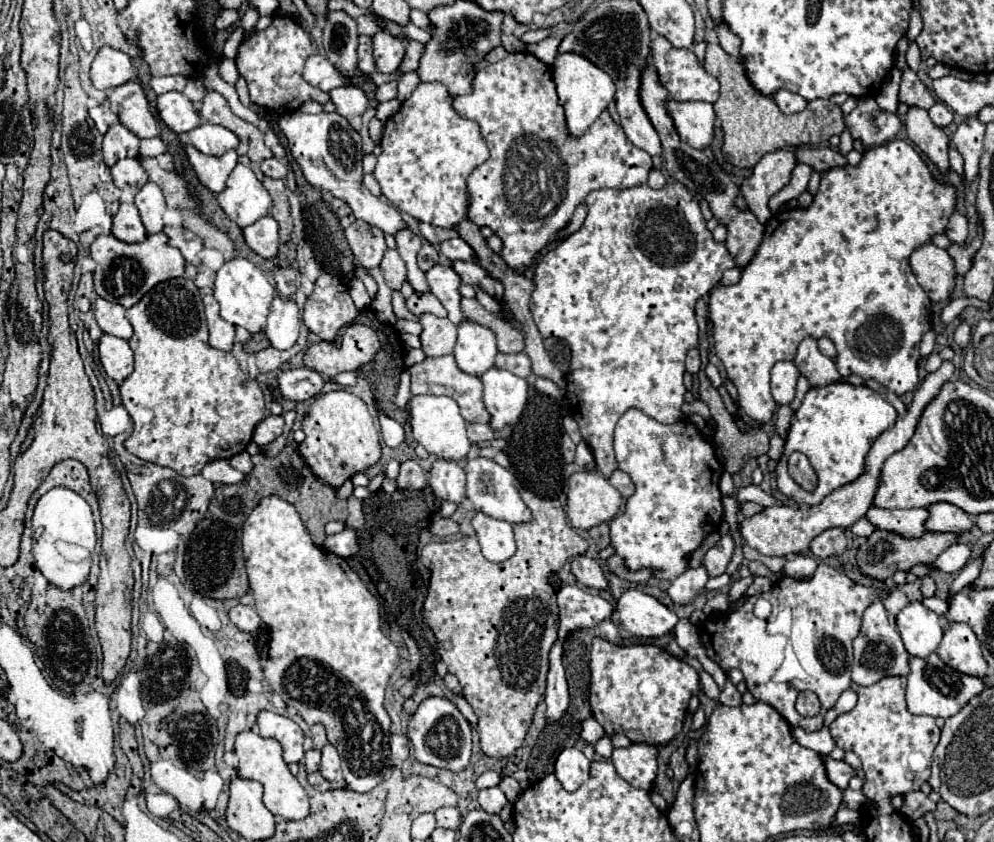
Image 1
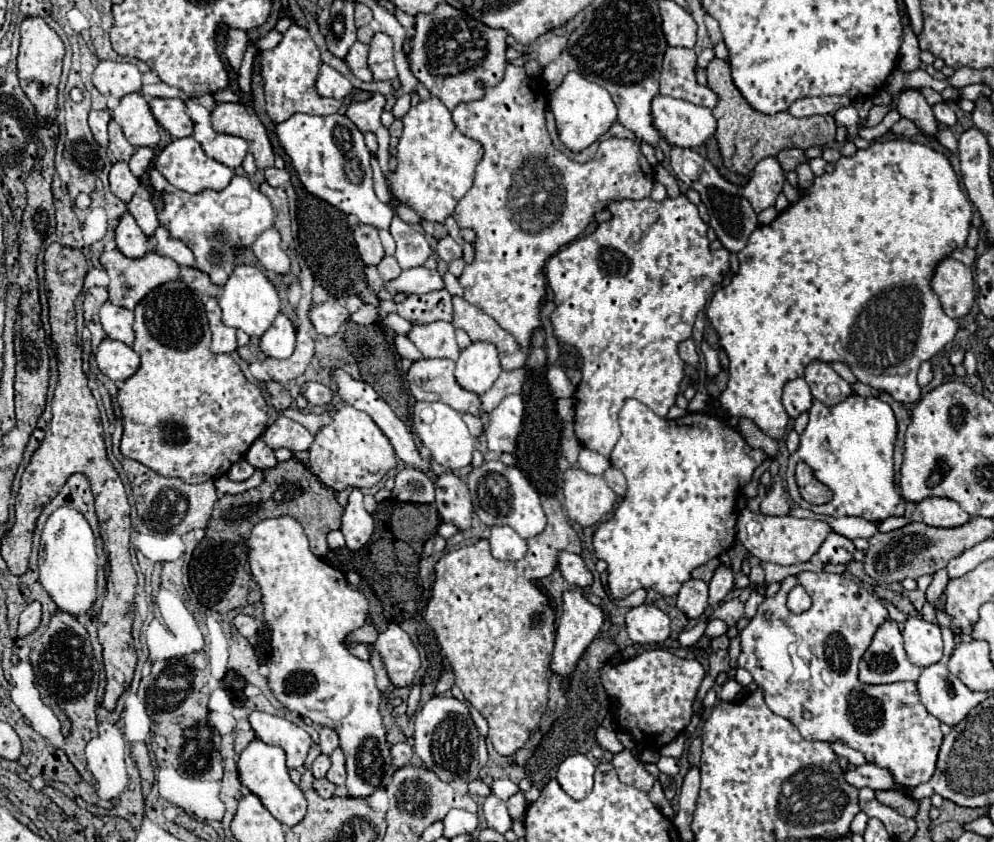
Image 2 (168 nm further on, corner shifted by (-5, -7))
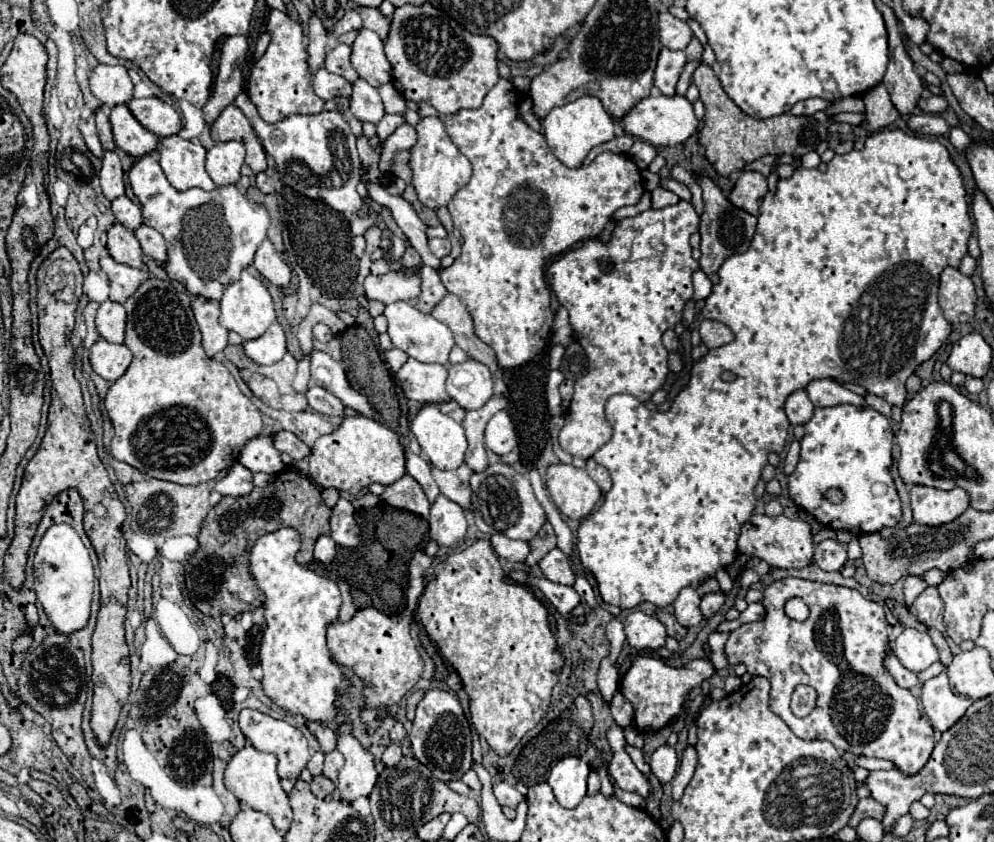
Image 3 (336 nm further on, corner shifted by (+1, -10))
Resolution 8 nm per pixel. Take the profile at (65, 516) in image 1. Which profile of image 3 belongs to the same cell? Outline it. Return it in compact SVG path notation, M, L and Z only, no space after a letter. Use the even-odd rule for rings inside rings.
M52 525L44 533L34 557L34 579L38 601L42 603L46 617L58 633L70 635L86 627L92 603L94 567L88 549L70 525Z

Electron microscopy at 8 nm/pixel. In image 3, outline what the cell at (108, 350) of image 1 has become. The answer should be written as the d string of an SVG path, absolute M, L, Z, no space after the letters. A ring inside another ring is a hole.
M98 339L90 349L90 363L94 371L110 383L114 383L118 377L124 375L130 361L132 353L126 345L114 345L106 339Z

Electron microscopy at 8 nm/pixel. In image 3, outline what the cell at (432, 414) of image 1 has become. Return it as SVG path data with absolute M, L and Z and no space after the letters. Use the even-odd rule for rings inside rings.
M434 405L420 409L410 423L410 431L414 431L422 451L438 469L458 469L464 463L464 427L452 417L440 413Z

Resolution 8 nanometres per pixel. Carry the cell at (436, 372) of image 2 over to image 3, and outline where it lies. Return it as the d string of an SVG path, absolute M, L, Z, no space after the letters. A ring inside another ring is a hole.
M410 357L396 373L396 381L400 383L404 395L412 401L418 403L450 401L444 389L446 367L440 363L420 363Z

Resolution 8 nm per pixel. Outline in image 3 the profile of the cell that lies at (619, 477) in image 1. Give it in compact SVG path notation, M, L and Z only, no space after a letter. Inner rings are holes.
M588 459L584 469L586 469L586 473L598 483L598 487L600 487L604 493L612 487L612 481L610 481L610 473L608 473L608 469L604 469L602 465L598 465L594 459Z

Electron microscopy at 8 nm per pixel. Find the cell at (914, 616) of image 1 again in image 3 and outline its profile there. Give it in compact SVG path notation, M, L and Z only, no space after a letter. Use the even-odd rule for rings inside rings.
M904 629L892 643L892 651L900 659L900 663L914 673L924 671L938 661L938 651L930 635L918 629Z

